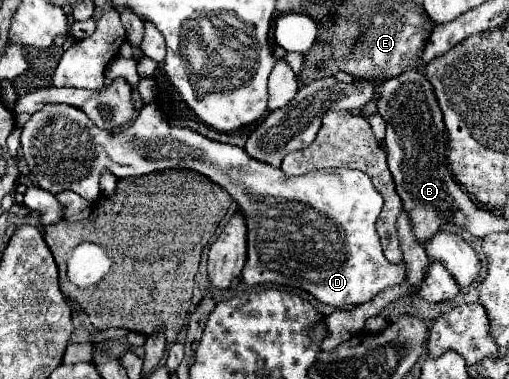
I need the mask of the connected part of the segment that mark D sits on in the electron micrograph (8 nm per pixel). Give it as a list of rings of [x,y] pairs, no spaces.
[[[152,103],[140,111],[128,133],[104,133],[96,129],[96,125],[86,117],[84,111],[78,111],[72,105],[46,105],[26,121],[26,125],[22,127],[20,143],[30,173],[36,177],[38,185],[44,191],[52,195],[58,195],[62,191],[74,191],[86,201],[98,199],[98,179],[104,169],[112,171],[118,179],[138,177],[162,169],[192,169],[206,175],[230,193],[230,197],[238,203],[238,207],[248,219],[248,261],[242,271],[242,281],[246,285],[288,285],[304,289],[312,293],[318,301],[342,309],[348,305],[356,307],[368,303],[376,293],[384,291],[384,287],[392,287],[392,283],[400,279],[400,271],[406,269],[404,263],[392,265],[382,253],[380,239],[374,227],[382,209],[382,197],[368,179],[368,175],[362,171],[320,169],[306,175],[288,177],[282,169],[252,159],[244,149],[236,145],[218,143],[192,129],[168,125]]]

